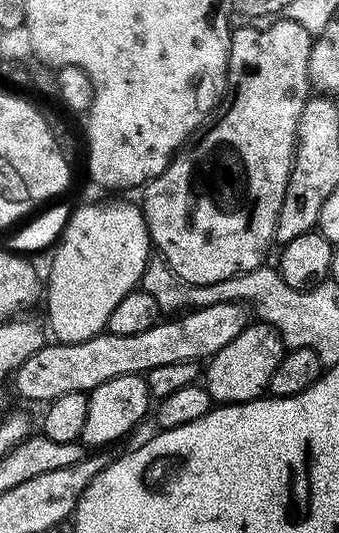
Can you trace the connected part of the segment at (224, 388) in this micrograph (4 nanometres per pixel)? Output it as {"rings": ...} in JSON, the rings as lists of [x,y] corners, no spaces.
{"rings":[[[264,322],[246,323],[245,329],[236,338],[208,357],[206,364],[209,365],[203,368],[203,386],[209,392],[209,396],[221,406],[246,404],[252,400],[262,399],[271,382],[271,374],[275,374],[275,366],[279,366],[286,351],[276,328]]]}

